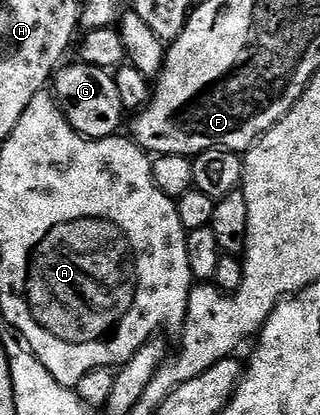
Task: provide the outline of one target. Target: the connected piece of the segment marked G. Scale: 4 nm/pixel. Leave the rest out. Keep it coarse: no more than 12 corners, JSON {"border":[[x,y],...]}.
{"border":[[63,64],[52,92],[81,137],[121,130],[124,110],[107,70]]}

